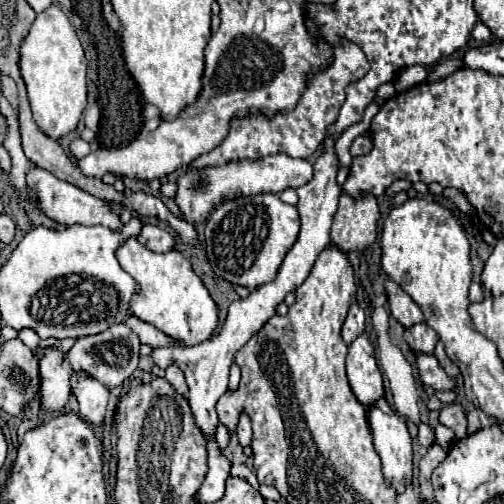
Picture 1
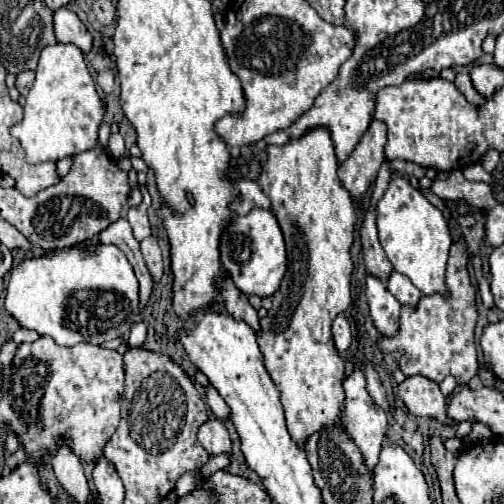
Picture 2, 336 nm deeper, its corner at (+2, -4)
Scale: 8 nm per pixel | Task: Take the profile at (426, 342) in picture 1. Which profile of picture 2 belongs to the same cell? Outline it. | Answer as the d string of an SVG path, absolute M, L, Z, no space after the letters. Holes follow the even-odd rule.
M393 272L387 280L387 290L401 302L401 306L417 308L421 300L421 292L409 282L407 276L401 276L399 272Z

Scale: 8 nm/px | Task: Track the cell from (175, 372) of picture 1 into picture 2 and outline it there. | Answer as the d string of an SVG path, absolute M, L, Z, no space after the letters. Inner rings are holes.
M209 386L205 388L207 404L209 405L210 409L219 419L227 419L229 418L230 410L227 404L217 390L213 388L213 386Z

